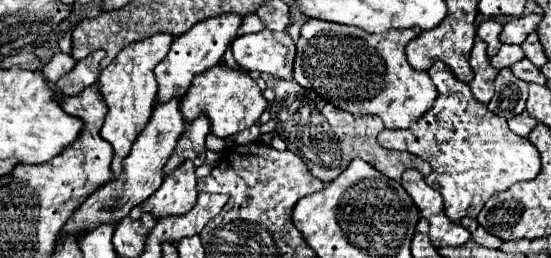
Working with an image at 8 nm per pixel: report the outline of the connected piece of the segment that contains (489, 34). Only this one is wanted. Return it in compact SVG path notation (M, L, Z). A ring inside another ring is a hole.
M488 19L488 21L482 21L480 27L478 27L478 37L488 45L488 55L494 57L498 51L500 51L500 31L502 31L502 25L494 19Z

